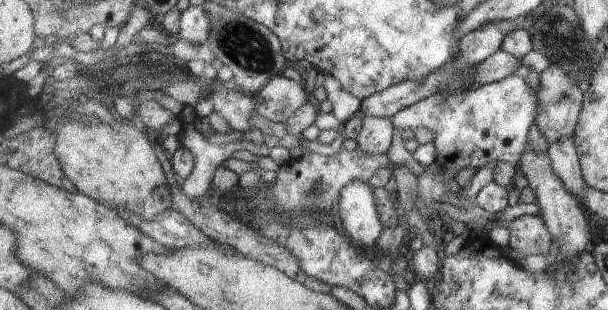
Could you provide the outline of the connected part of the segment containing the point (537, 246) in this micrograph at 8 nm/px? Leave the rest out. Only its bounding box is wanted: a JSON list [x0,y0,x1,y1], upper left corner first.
[509,215,552,256]

